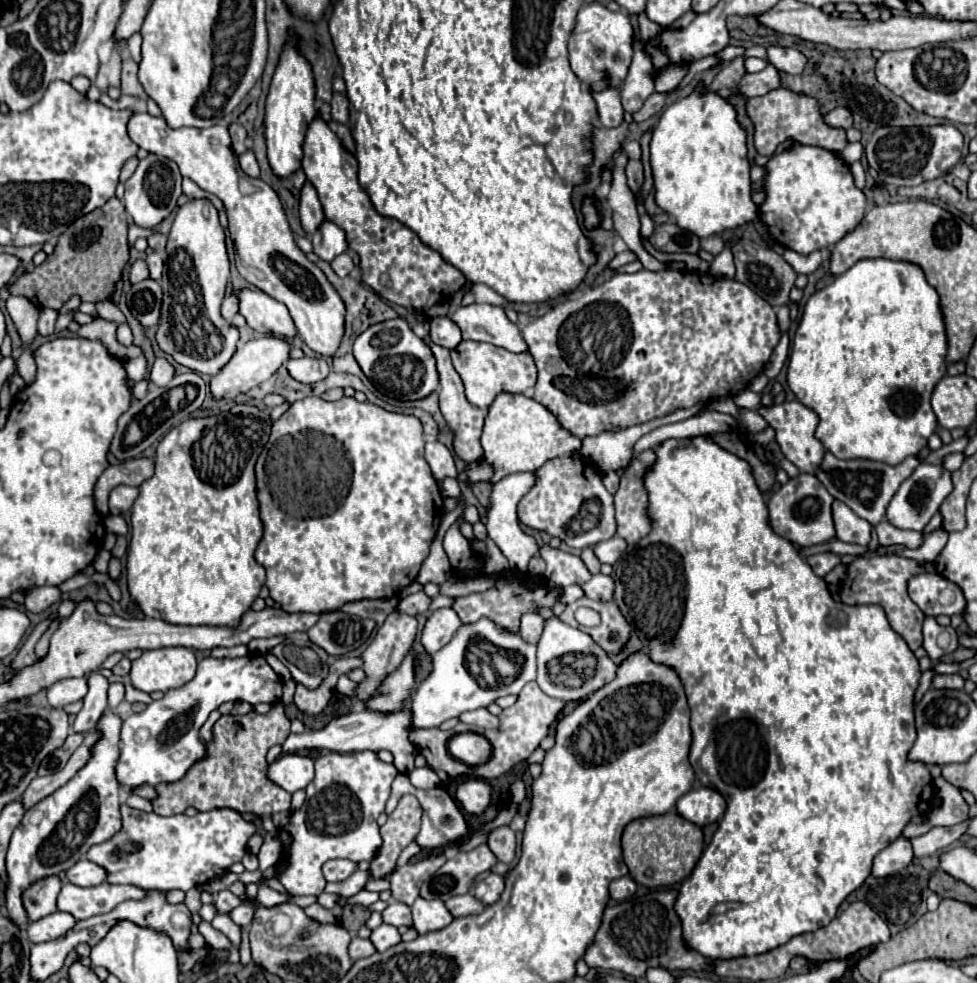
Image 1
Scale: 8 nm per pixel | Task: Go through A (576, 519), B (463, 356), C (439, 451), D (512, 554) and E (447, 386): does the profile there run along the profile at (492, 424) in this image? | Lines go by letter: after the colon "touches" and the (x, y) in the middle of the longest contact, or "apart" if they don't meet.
A: touches (555, 458)
B: touches (506, 392)
C: apart
D: touches (510, 473)
E: touches (481, 434)

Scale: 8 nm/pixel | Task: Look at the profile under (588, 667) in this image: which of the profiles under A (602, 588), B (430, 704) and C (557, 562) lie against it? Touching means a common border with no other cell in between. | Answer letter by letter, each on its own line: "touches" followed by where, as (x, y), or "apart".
A: apart
B: touches (535, 662)
C: apart

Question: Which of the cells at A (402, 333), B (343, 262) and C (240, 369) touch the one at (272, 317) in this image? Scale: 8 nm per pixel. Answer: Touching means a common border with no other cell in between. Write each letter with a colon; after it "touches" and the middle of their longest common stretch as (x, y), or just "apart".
A: apart
B: apart
C: touches (273, 336)

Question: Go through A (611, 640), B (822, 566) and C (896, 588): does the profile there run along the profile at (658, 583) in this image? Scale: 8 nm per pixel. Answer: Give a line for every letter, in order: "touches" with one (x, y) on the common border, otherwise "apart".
A: touches (622, 613)
B: touches (812, 569)
C: touches (886, 620)

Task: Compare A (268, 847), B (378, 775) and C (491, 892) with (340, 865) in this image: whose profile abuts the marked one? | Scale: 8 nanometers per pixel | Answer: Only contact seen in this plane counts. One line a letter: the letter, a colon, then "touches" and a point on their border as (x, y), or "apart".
A: apart
B: touches (335, 858)
C: apart

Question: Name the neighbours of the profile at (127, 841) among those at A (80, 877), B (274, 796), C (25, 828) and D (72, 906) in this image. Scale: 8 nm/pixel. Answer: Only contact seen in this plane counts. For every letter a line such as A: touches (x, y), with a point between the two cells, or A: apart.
A: touches (98, 866)
B: touches (221, 808)
C: touches (113, 834)
D: touches (126, 884)

